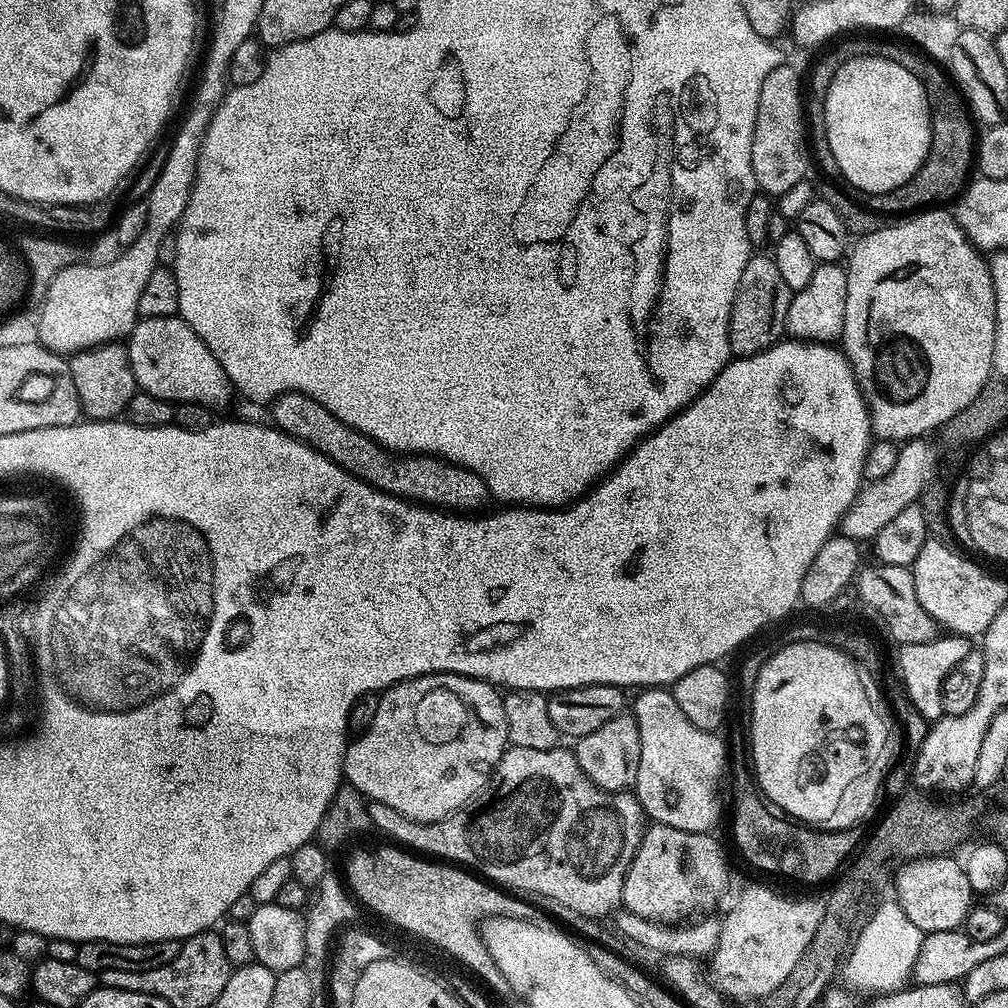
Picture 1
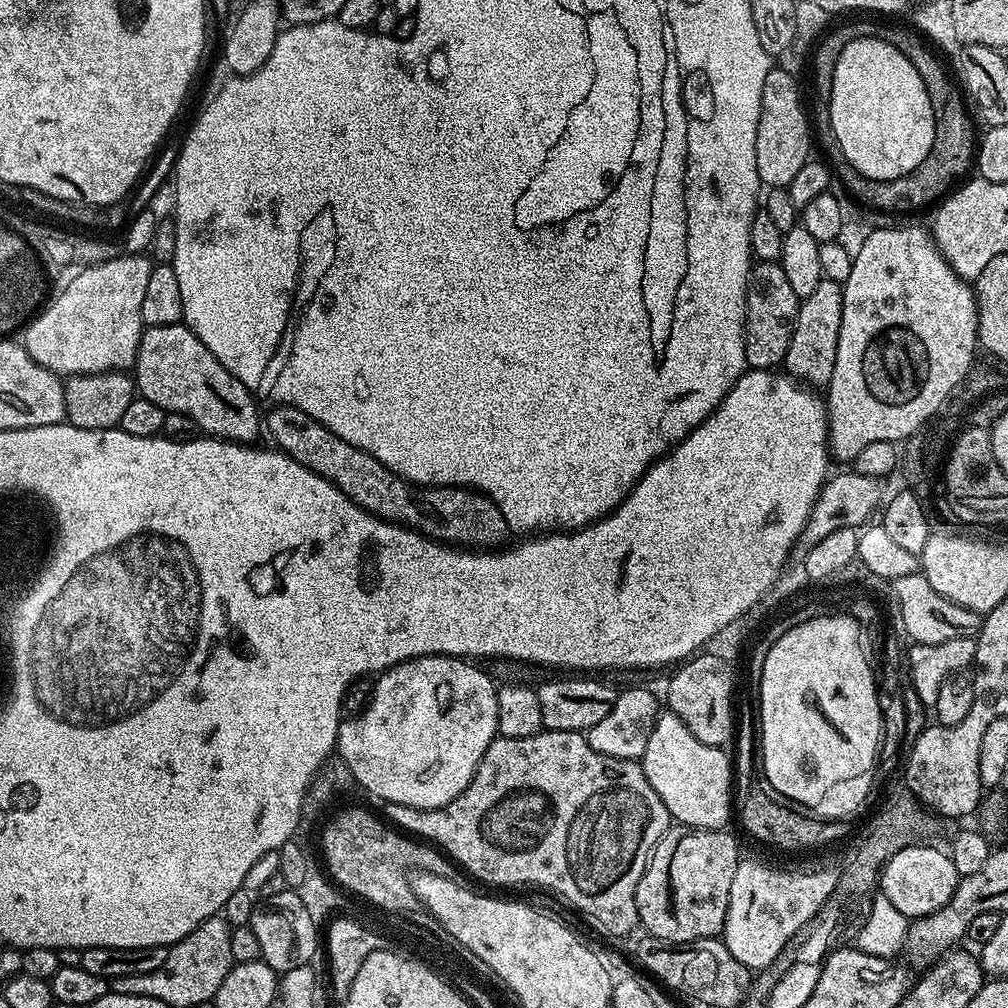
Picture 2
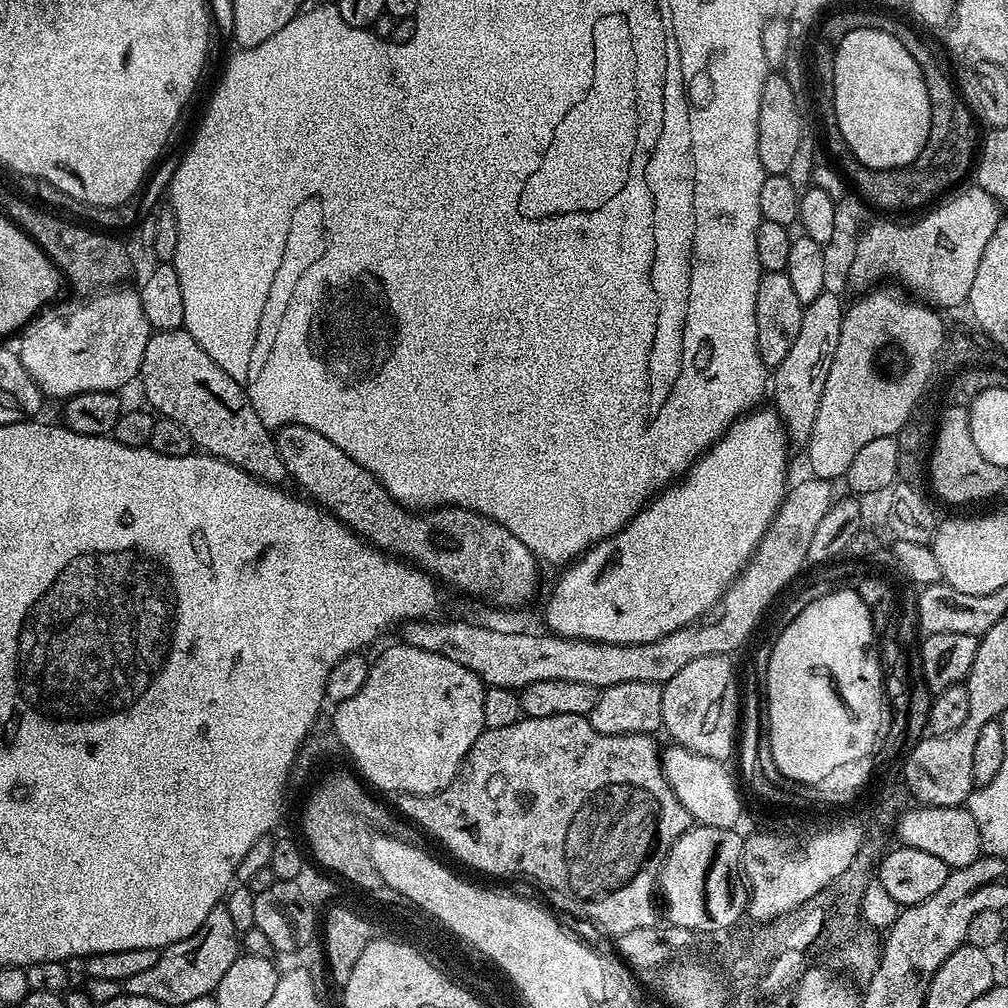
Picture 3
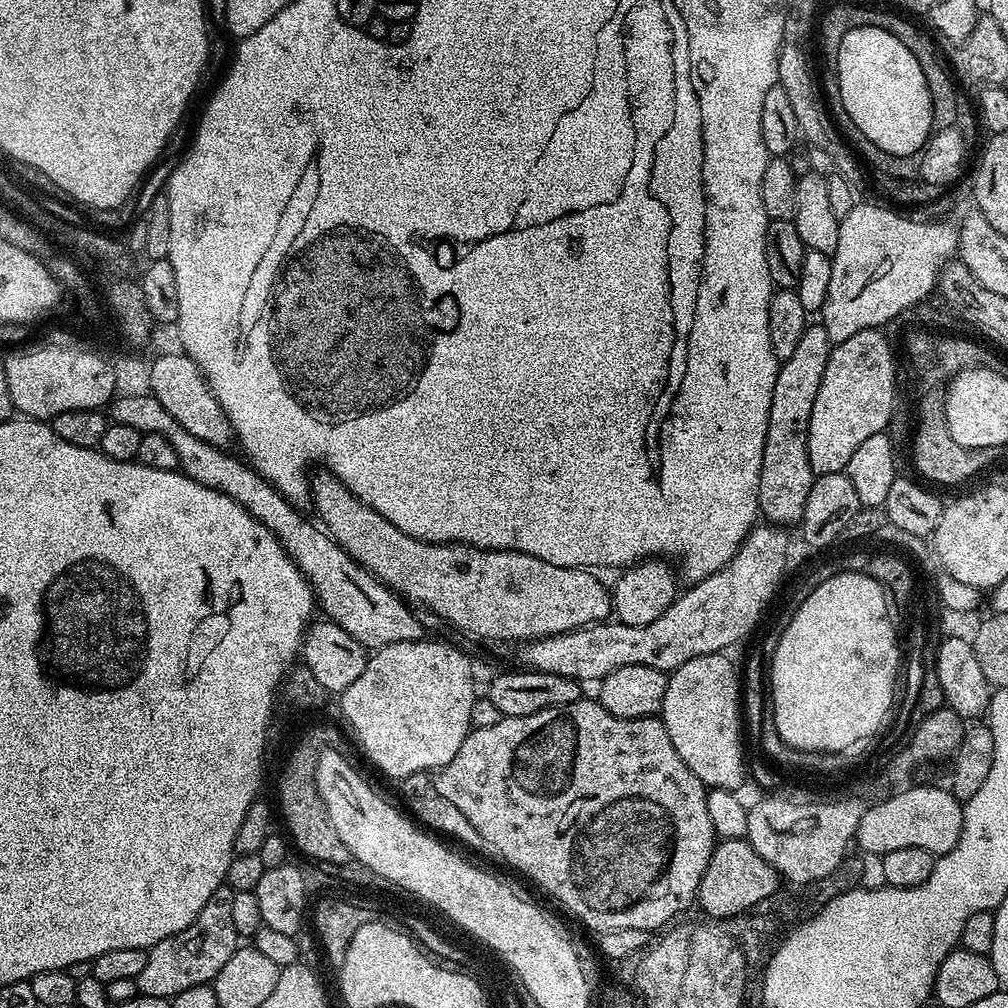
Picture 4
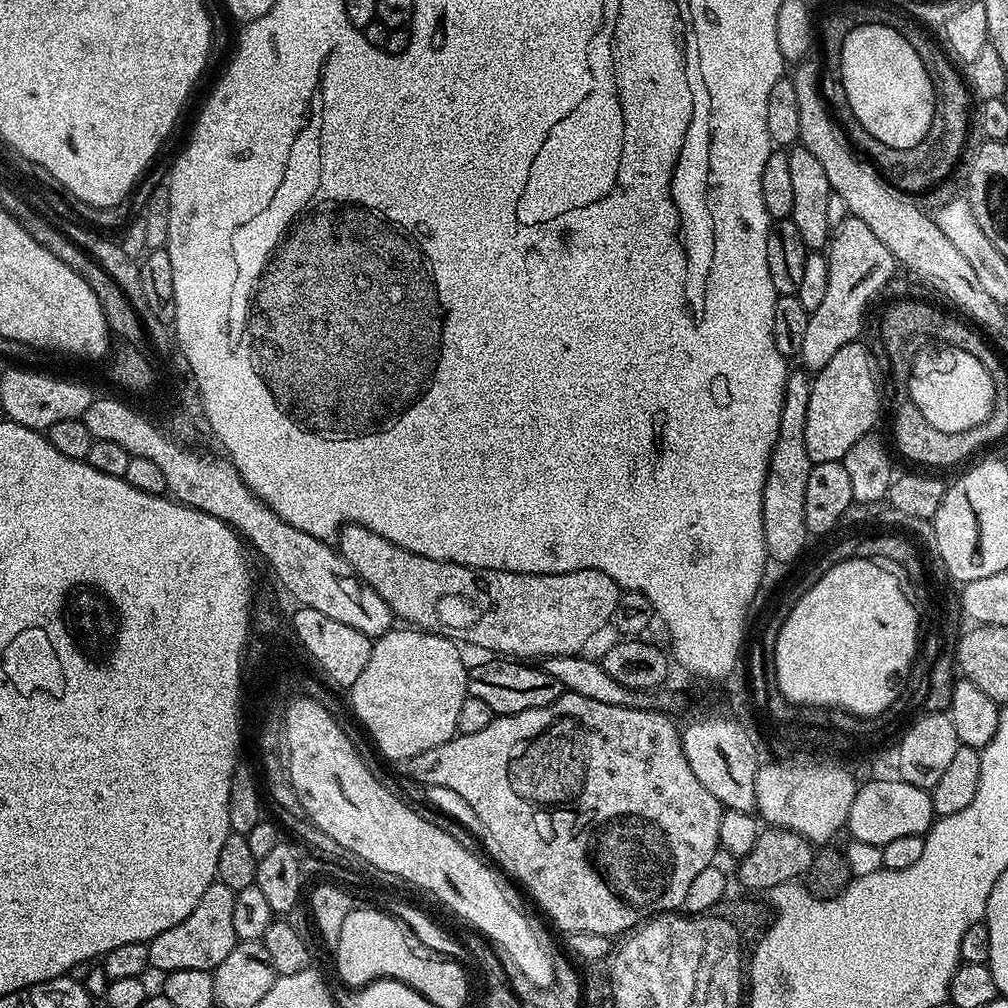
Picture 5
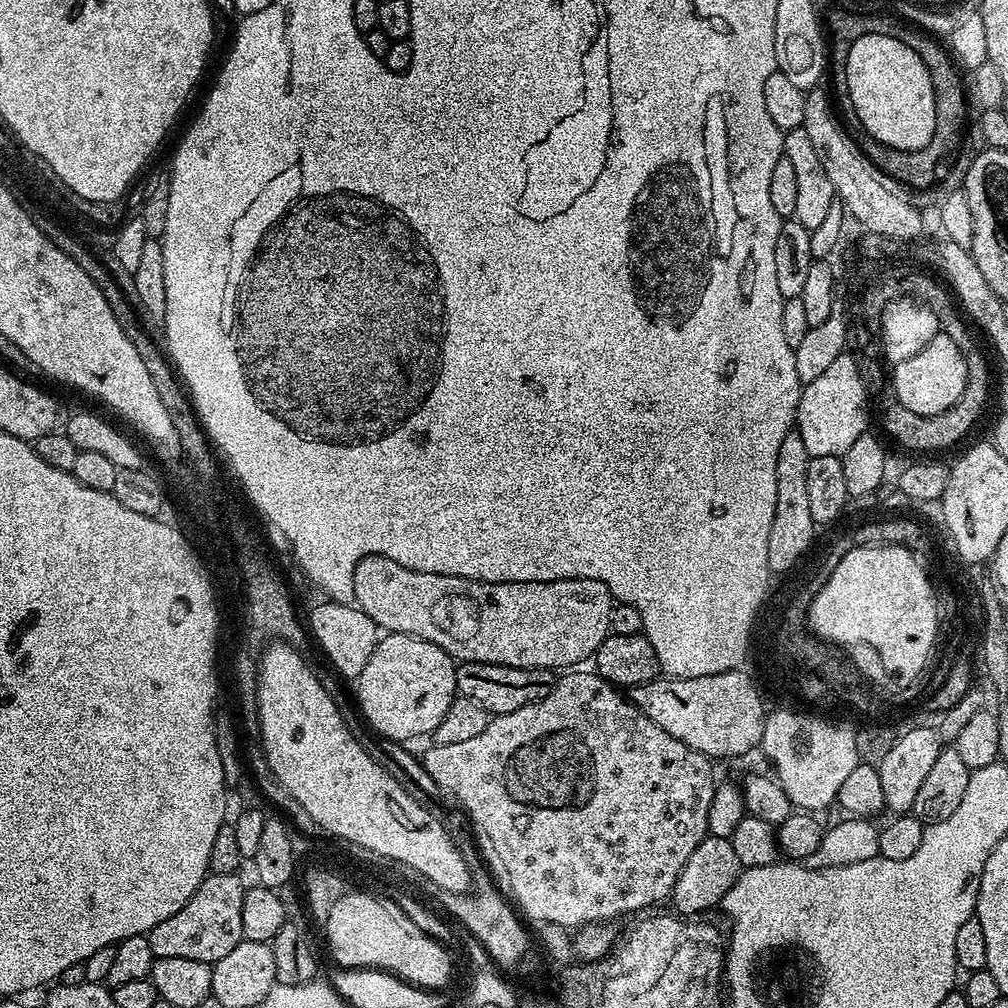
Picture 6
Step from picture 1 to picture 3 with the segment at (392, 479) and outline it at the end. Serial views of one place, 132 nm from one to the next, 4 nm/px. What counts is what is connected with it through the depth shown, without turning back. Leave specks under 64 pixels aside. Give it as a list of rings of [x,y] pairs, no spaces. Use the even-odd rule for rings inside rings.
[[[287,424],[275,429],[274,439],[289,477],[293,481],[296,479],[297,486],[301,488],[299,491],[311,497],[324,511],[338,517],[347,528],[370,542],[372,547],[421,568],[437,581],[445,580],[453,584],[460,592],[469,592],[472,596],[481,596],[484,600],[493,600],[508,608],[526,603],[535,594],[536,583],[540,580],[536,573],[538,561],[530,550],[526,550],[526,546],[522,546],[522,542],[518,542],[518,538],[514,538],[514,534],[510,534],[510,530],[506,530],[506,526],[465,508],[433,508],[419,514],[405,508],[380,485],[370,470],[358,466],[346,450],[338,450],[338,446],[334,446],[330,438],[322,438],[318,430],[310,430],[301,424]]]

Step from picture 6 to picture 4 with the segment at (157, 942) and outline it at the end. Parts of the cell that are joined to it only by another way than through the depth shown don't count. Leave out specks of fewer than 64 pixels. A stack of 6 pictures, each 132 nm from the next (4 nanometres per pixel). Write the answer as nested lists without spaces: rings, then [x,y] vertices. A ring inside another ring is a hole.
[[[213,899],[186,926],[186,930],[178,930],[178,934],[170,934],[170,938],[162,938],[162,942],[148,949],[146,966],[136,979],[136,991],[141,996],[169,999],[182,990],[190,990],[190,986],[212,984],[216,975],[230,962],[238,947],[238,937],[234,930],[234,917],[230,914],[230,906],[223,899]]]

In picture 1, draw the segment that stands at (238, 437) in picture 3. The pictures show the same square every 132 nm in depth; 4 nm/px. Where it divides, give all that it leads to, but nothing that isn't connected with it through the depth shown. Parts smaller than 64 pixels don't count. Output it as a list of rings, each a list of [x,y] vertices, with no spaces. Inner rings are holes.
[[[179,315],[148,319],[141,317],[132,328],[126,347],[135,382],[143,392],[173,404],[194,402],[213,410],[226,407],[234,397],[223,361],[211,354],[209,346]]]

